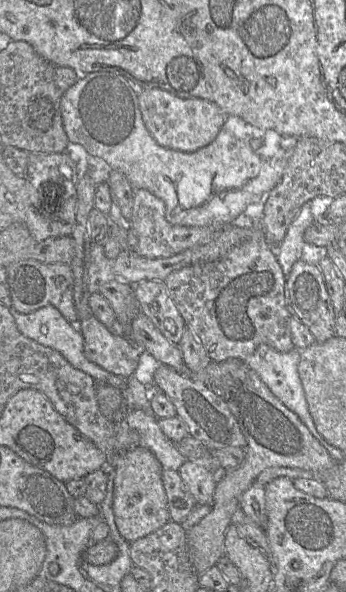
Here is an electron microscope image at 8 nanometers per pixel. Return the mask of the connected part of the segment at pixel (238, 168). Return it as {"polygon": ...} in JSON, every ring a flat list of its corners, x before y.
{"polygon":[[93,72,89,74,79,74,78,81,72,85,62,96,60,101,60,110,63,121,63,127,69,142,79,144,84,147,91,156,99,157,106,161,112,170,119,171,125,175,134,190,145,189,154,196,161,199,166,206,166,220,179,226,190,227,225,227,234,222,256,222,259,220,262,211,262,202,265,196,279,183,284,169,287,165,286,159,264,160,256,155,249,142,240,140,224,129,221,129,217,137,209,145,195,152,181,152,173,149,167,149,160,146,147,130,139,106,138,90,122,75,113,72]]}

